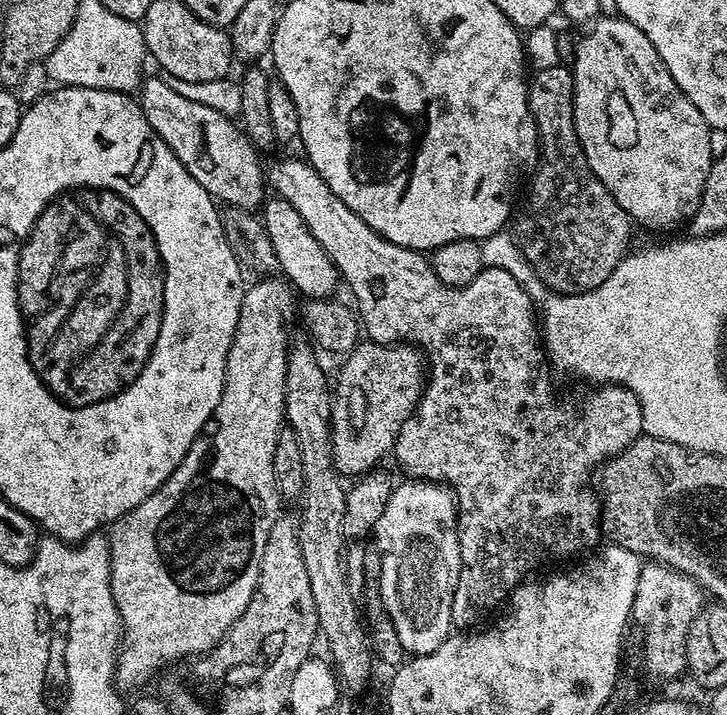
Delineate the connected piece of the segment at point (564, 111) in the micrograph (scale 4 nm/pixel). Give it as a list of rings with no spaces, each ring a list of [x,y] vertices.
[[[557,66],[536,72],[533,77],[528,86],[528,105],[536,123],[536,134],[540,137],[540,154],[531,173],[533,176],[532,185],[528,188],[528,201],[520,217],[519,212],[515,217],[514,239],[530,262],[536,277],[548,289],[561,294],[589,292],[602,286],[602,282],[606,282],[606,278],[610,278],[624,257],[629,255],[628,243],[632,240],[634,222],[626,210],[614,202],[610,190],[602,186],[586,162],[574,122],[574,78],[571,67]]]

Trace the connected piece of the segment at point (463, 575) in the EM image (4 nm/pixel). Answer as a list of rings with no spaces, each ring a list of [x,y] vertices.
[[[299,158],[300,160],[280,160],[277,162],[273,168],[269,167],[266,172],[266,180],[270,185],[271,191],[272,188],[279,199],[290,202],[290,206],[294,206],[294,210],[298,210],[298,214],[302,214],[302,218],[306,222],[306,226],[310,230],[310,234],[314,234],[314,238],[318,238],[318,242],[322,246],[322,250],[326,250],[326,254],[330,259],[332,259],[332,265],[336,267],[337,273],[342,277],[343,283],[344,280],[348,283],[348,288],[352,291],[352,296],[356,299],[356,304],[354,303],[355,311],[358,313],[358,319],[362,325],[363,331],[366,333],[367,339],[369,341],[378,343],[378,344],[398,344],[401,342],[407,342],[413,346],[419,346],[425,357],[426,357],[426,383],[424,386],[424,392],[420,395],[420,402],[416,405],[416,411],[411,420],[407,420],[406,423],[402,426],[402,430],[398,434],[396,439],[396,446],[394,449],[394,457],[400,463],[400,468],[405,472],[405,477],[411,478],[413,480],[430,480],[433,484],[442,484],[452,489],[456,494],[456,503],[458,505],[458,524],[460,530],[460,557],[462,558],[462,566],[460,567],[460,584],[454,590],[454,602],[452,603],[452,623],[457,629],[468,630],[473,626],[479,625],[484,615],[495,606],[496,603],[507,601],[511,591],[516,587],[517,584],[521,583],[525,579],[524,576],[528,571],[531,570],[532,564],[536,564],[540,560],[540,552],[544,556],[572,556],[575,552],[580,552],[579,554],[587,553],[589,550],[595,549],[597,547],[596,539],[601,539],[602,536],[602,521],[600,519],[600,509],[602,507],[600,503],[599,495],[595,491],[592,492],[588,488],[584,488],[588,484],[588,479],[593,479],[594,473],[599,469],[604,463],[609,460],[612,456],[616,456],[622,450],[626,450],[626,446],[630,446],[639,436],[643,433],[644,427],[642,426],[642,406],[638,402],[638,398],[633,394],[629,388],[625,388],[623,384],[601,384],[599,386],[593,387],[592,392],[588,392],[580,400],[580,408],[575,408],[572,404],[559,404],[556,401],[556,396],[552,393],[552,376],[553,373],[550,371],[550,365],[546,359],[546,353],[542,347],[542,329],[538,323],[538,309],[535,304],[532,303],[532,299],[528,297],[528,292],[524,289],[524,285],[520,283],[519,280],[515,280],[511,274],[506,274],[506,270],[501,268],[485,268],[484,271],[478,274],[478,278],[474,278],[474,282],[470,282],[464,288],[451,288],[442,283],[438,278],[438,274],[434,274],[432,269],[431,259],[425,253],[417,252],[415,248],[403,248],[398,246],[394,242],[390,242],[384,236],[380,236],[369,224],[362,222],[362,218],[358,218],[358,214],[354,214],[354,210],[350,210],[346,206],[346,202],[342,202],[342,198],[338,198],[338,194],[334,194],[334,190],[330,190],[330,186],[326,186],[326,182],[322,178],[322,174],[318,174],[318,170],[314,170],[314,166],[308,163],[307,159]]]

